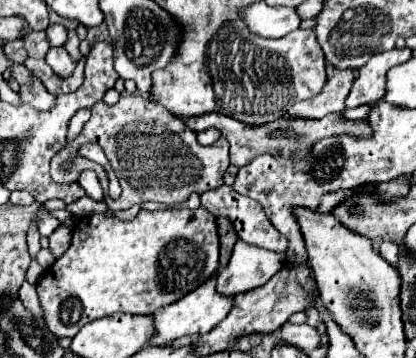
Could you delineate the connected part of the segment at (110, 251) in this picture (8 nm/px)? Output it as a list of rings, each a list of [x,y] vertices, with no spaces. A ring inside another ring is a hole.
[[[169,208],[147,212],[141,210],[133,220],[125,222],[117,216],[91,214],[79,220],[73,228],[69,250],[51,266],[37,282],[37,296],[43,310],[47,328],[57,338],[73,338],[91,320],[115,312],[127,314],[153,314],[167,304],[177,302],[185,294],[199,288],[219,268],[219,238],[213,214],[205,208]]]

